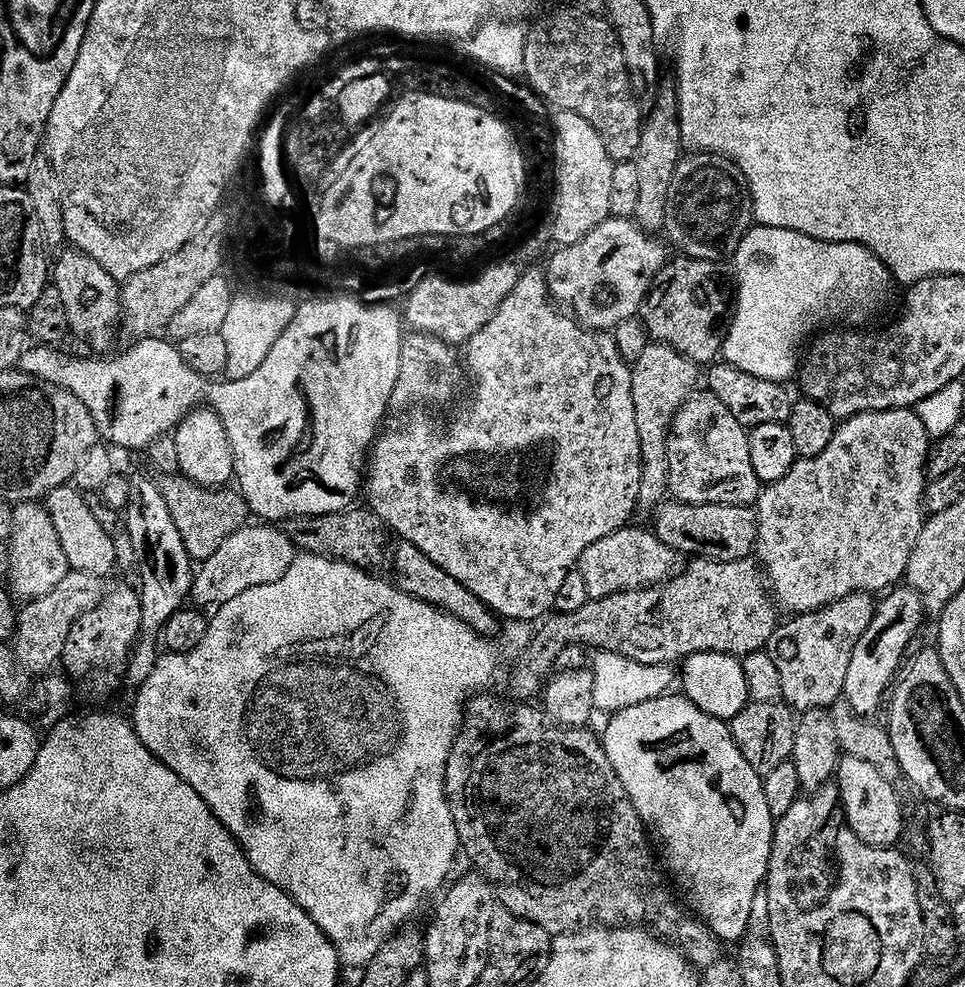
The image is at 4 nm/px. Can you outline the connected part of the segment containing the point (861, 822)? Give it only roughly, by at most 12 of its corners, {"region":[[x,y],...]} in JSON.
{"region":[[839,761],[848,826],[872,848],[904,830],[897,785],[870,762]]}

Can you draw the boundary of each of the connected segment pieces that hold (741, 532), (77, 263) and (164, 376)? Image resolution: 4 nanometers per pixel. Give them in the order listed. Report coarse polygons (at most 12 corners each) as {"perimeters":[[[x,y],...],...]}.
{"perimeters":[[[665,502],[650,528],[688,558],[756,550],[752,506]],[[79,250],[61,251],[51,283],[71,335],[109,353],[121,285]],[[175,343],[117,360],[25,349],[111,447],[146,450],[205,403]]]}

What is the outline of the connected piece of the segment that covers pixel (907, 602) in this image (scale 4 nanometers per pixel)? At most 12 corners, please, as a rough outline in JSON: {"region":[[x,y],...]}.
{"region":[[897,587],[854,646],[843,699],[875,717],[924,619]]}

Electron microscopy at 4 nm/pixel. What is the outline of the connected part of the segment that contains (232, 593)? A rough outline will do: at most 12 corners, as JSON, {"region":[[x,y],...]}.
{"region":[[245,526],[195,573],[200,610],[278,582],[298,549],[276,526]]}

